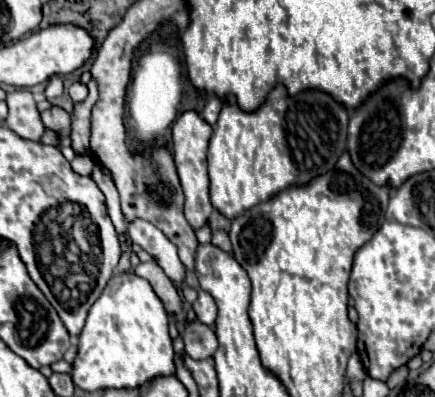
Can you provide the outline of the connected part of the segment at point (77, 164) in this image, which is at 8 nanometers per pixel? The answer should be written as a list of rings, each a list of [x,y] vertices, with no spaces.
[[[86,155],[86,157],[76,157],[72,161],[72,169],[78,173],[78,175],[90,175],[92,173],[92,157]]]

